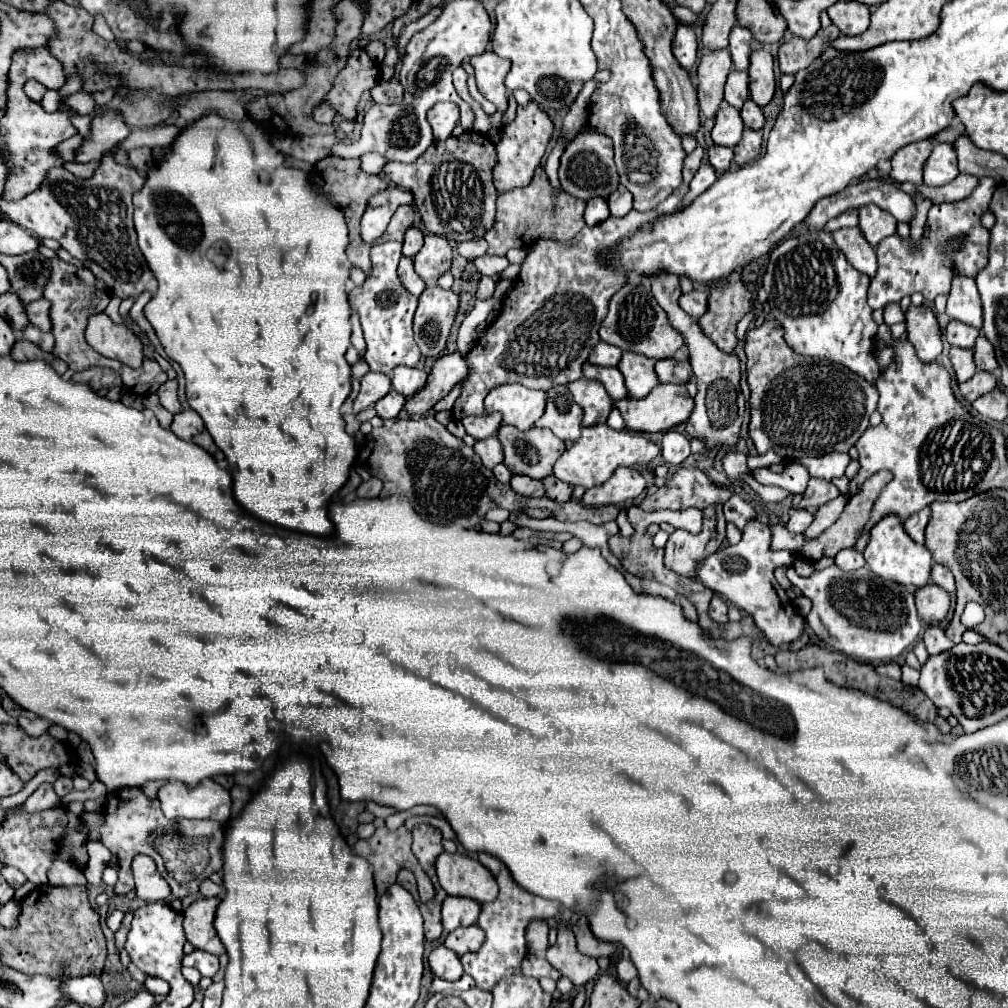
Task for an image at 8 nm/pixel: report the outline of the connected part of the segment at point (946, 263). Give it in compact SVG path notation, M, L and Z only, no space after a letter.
M982 177L970 197L954 203L932 205L926 221L926 239L922 239L918 251L912 251L910 245L900 245L898 235L886 237L882 243L878 243L878 271L870 281L868 305L872 309L882 309L884 305L892 301L898 303L904 295L912 295L916 291L932 303L936 295L948 295L954 273L976 277L986 267L986 245L990 239L988 229L980 225L980 215L988 209L994 187L996 183L992 177Z

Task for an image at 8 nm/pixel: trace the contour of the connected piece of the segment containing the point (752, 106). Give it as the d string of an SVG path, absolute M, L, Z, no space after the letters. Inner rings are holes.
M752 99L746 101L746 105L740 109L740 115L742 115L744 125L746 125L748 129L762 129L762 127L764 127L762 109L760 109Z

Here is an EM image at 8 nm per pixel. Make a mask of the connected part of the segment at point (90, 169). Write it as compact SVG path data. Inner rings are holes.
M90 161L90 163L64 163L64 169L68 169L72 175L76 175L80 179L92 177L96 167L98 167L98 161Z

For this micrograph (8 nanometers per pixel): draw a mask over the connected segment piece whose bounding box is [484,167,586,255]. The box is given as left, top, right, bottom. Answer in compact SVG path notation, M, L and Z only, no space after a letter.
M542 167L536 169L530 185L506 191L496 201L496 221L486 231L484 239L488 241L488 255L506 255L510 249L528 249L538 239L570 241L586 223L582 221L586 203L570 197L568 193L558 193L554 199L552 183Z

